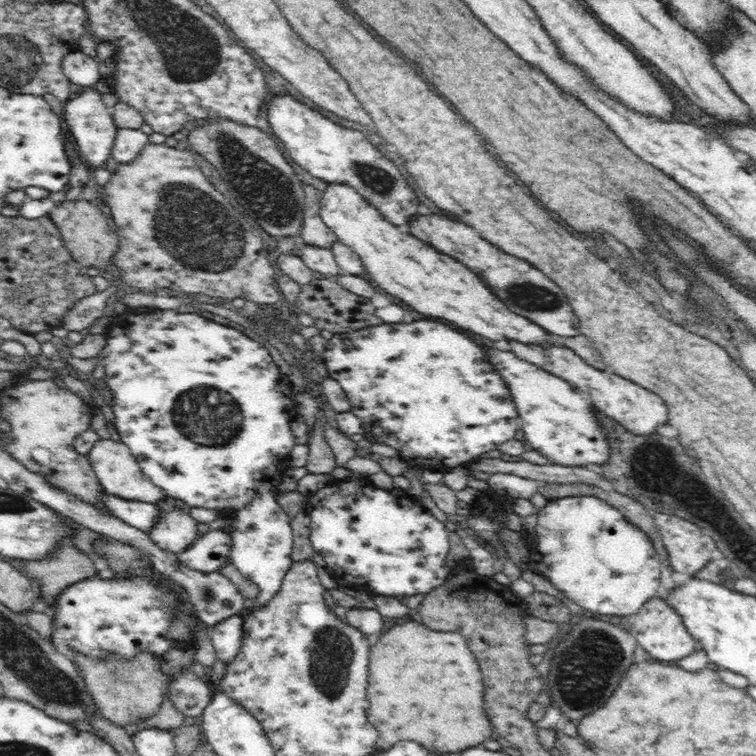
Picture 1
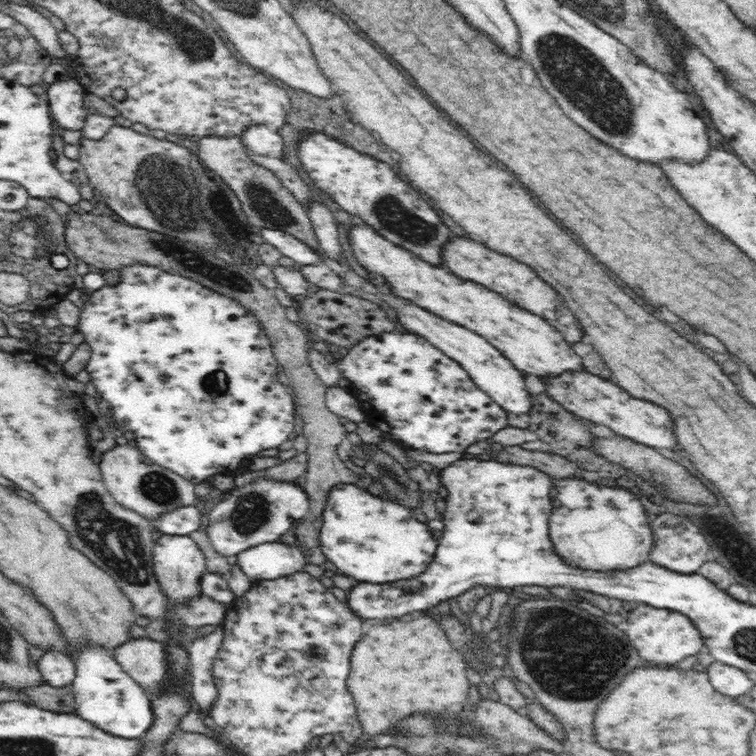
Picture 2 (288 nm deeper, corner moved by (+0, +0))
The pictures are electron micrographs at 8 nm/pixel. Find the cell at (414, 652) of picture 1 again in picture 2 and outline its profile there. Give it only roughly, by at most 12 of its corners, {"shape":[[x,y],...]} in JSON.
{"shape":[[432,616],[370,626],[346,684],[364,734],[468,700]]}

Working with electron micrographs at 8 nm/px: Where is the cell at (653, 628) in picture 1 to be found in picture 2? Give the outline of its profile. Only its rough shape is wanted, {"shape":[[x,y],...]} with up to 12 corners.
{"shape":[[632,610],[626,630],[644,660],[676,666],[706,646],[688,616]]}

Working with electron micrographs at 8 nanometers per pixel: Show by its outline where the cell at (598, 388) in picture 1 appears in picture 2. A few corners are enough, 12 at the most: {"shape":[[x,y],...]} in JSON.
{"shape":[[594,374],[542,380],[566,410],[680,452],[674,418]]}

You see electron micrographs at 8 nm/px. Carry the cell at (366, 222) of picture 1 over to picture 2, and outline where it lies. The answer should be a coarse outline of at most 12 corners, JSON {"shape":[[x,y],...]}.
{"shape":[[352,228],[398,298],[482,336],[520,376],[584,370],[556,328]]}

